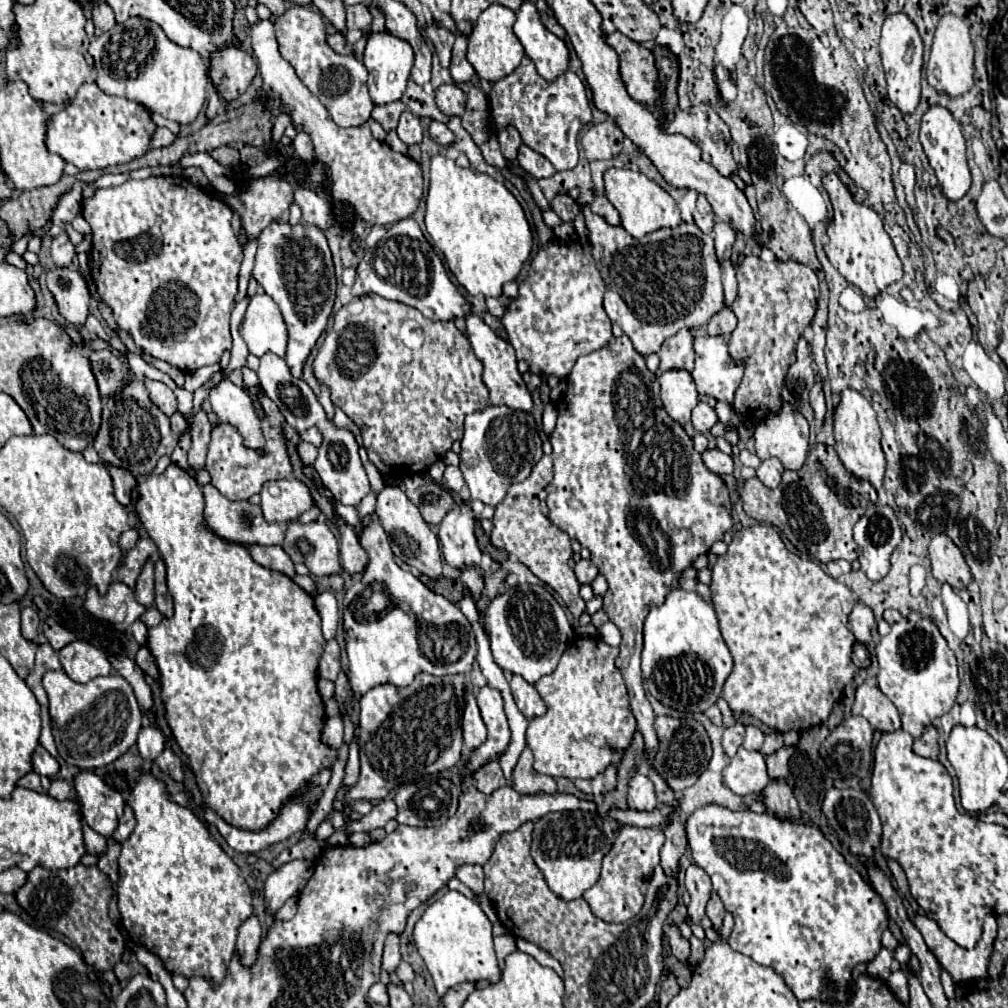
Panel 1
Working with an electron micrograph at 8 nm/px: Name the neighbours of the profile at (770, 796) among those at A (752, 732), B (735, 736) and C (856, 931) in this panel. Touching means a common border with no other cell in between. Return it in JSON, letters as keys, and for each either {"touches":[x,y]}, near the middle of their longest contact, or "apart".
{"A":"apart","B":"apart","C":{"touches":[776,815]}}

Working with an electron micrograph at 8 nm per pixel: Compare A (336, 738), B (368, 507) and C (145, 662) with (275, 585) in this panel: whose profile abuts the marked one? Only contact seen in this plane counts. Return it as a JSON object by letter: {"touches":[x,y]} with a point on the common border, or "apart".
{"A":{"touches":[323,740]},"B":"apart","C":{"touches":[154,660]}}

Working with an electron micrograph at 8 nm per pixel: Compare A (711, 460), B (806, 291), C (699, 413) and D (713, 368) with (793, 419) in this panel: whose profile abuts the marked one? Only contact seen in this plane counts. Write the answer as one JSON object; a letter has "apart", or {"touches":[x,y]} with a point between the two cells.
{"A":"apart","B":{"touches":[767,412]},"C":"apart","D":"apart"}

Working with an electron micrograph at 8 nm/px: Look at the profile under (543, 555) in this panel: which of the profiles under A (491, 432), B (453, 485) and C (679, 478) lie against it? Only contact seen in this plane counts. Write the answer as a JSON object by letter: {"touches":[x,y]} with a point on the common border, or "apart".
{"A":{"touches":[520,481]},"B":"apart","C":{"touches":[558,527]}}

